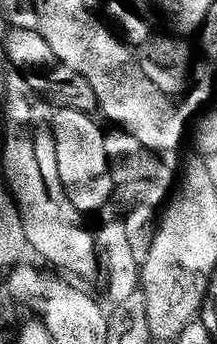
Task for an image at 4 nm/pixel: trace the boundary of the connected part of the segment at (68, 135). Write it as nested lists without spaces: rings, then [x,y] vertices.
[[[67,106],[57,107],[50,116],[52,140],[56,144],[56,168],[60,171],[60,184],[64,184],[64,192],[68,200],[72,200],[72,204],[76,204],[76,208],[83,212],[101,211],[116,185],[113,176],[110,175],[108,156],[104,156],[104,130],[103,127],[98,127],[97,121],[99,122],[99,119],[93,113]]]

